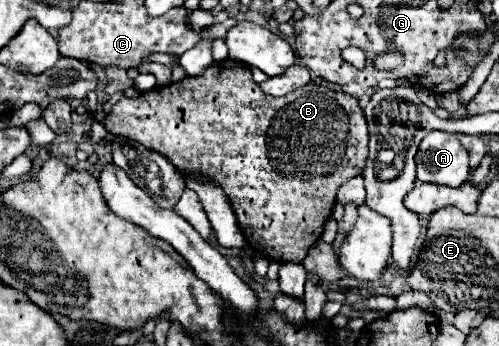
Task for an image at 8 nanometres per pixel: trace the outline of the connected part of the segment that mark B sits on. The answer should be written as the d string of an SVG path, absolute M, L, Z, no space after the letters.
M224 60L220 64L212 64L206 72L202 72L200 76L186 76L180 82L172 82L164 88L152 88L150 92L142 92L138 98L122 98L118 100L108 116L106 116L106 128L112 134L120 134L120 136L130 136L132 140L140 142L142 146L146 146L148 150L156 150L162 156L166 156L184 178L208 178L208 180L216 180L220 182L222 190L226 192L236 216L238 216L238 224L244 232L246 244L250 248L254 248L260 256L268 258L268 260L276 260L276 262L302 262L308 254L308 250L322 238L322 230L326 220L332 216L332 208L336 204L336 192L342 184L346 184L350 178L358 176L364 172L366 166L366 158L368 158L368 124L366 124L366 116L358 104L358 98L348 96L346 92L336 92L332 88L328 88L326 84L316 84L310 82L286 96L280 98L272 98L270 94L262 92L260 84L250 80L250 68L246 66L232 66L230 60Z

